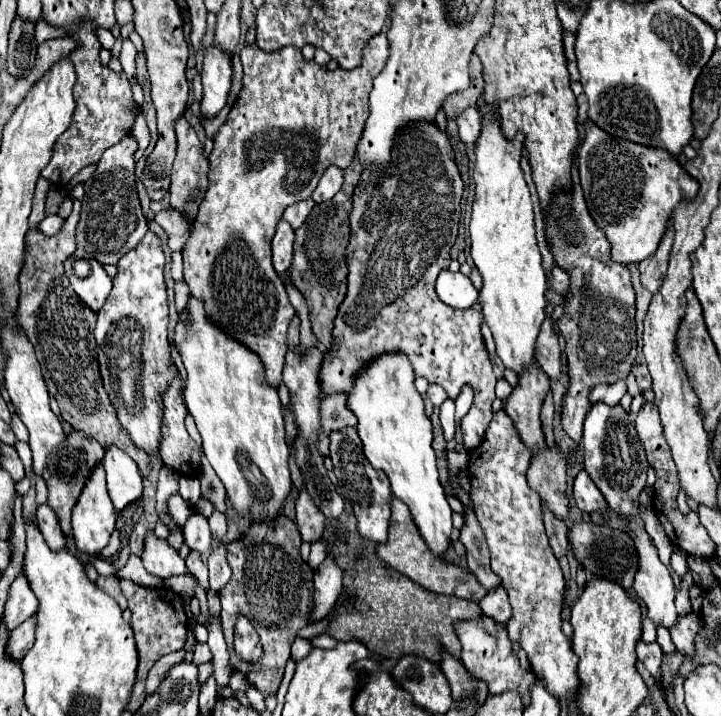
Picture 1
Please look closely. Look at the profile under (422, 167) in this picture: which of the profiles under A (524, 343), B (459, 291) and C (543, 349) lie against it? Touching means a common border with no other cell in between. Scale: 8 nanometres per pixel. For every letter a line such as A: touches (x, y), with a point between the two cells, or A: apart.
A: touches (480, 311)
B: touches (442, 300)
C: apart

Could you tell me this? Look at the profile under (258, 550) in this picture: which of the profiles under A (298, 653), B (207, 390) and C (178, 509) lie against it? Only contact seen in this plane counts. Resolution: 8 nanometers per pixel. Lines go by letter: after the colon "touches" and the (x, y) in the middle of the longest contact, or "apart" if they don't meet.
A: touches (290, 647)
B: touches (270, 520)
C: apart

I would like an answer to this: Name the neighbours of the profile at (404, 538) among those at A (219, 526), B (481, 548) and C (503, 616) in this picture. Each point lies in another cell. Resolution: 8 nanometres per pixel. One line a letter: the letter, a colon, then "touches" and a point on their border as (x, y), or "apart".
A: apart
B: touches (478, 580)
C: touches (482, 597)

